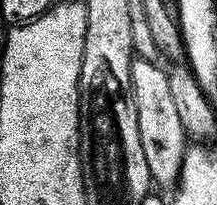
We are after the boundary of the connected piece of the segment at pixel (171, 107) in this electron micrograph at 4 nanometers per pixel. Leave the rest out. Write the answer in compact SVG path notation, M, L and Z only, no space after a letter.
M133 58L131 83L136 105L136 121L140 131L140 142L144 147L145 160L151 170L153 182L159 187L173 188L179 181L182 162L188 146L188 132L181 125L176 113L175 100L170 90L167 70L146 59Z

